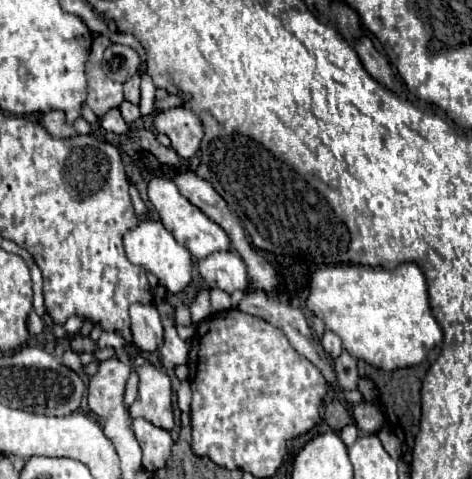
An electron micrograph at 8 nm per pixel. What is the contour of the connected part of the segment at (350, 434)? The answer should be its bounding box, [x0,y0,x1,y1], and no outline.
[339,424,359,448]

